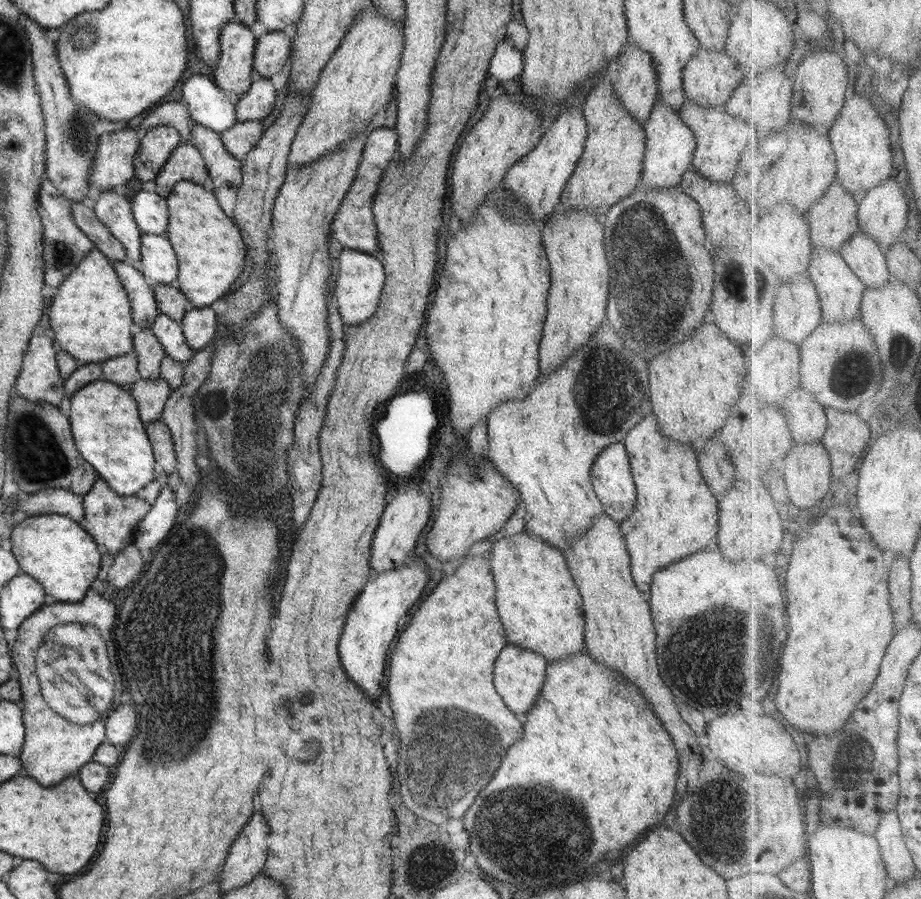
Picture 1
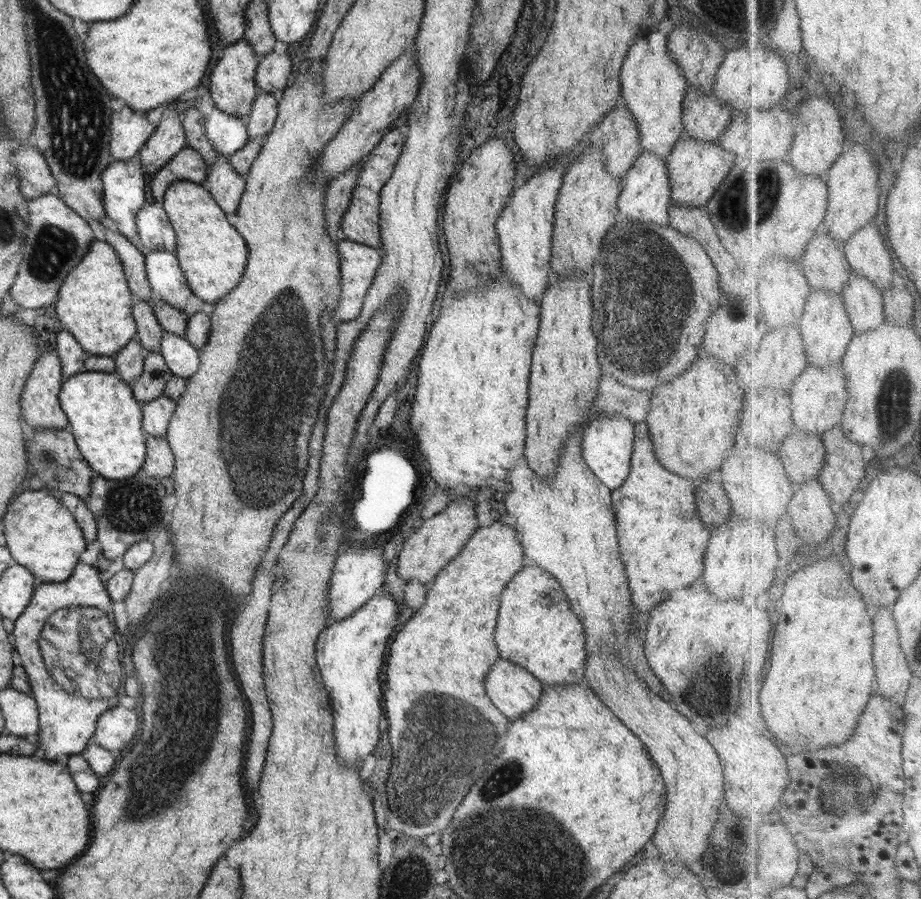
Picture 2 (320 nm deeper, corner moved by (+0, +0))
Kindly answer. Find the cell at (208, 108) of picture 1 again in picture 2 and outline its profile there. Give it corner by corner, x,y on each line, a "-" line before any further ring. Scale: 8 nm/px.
214,106
203,125
214,150
217,150
219,154
229,156
244,148
250,139
245,123
245,120
228,116

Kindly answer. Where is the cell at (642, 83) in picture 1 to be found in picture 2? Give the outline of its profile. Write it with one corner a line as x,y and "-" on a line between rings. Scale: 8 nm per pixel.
619,102
591,131
590,144
601,148
607,171
623,178
642,153
637,124
626,104

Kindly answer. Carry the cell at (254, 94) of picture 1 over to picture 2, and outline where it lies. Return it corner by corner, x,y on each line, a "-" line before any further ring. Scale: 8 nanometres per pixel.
259,91
249,116
245,119
249,138
265,137
277,119
277,102
273,93

